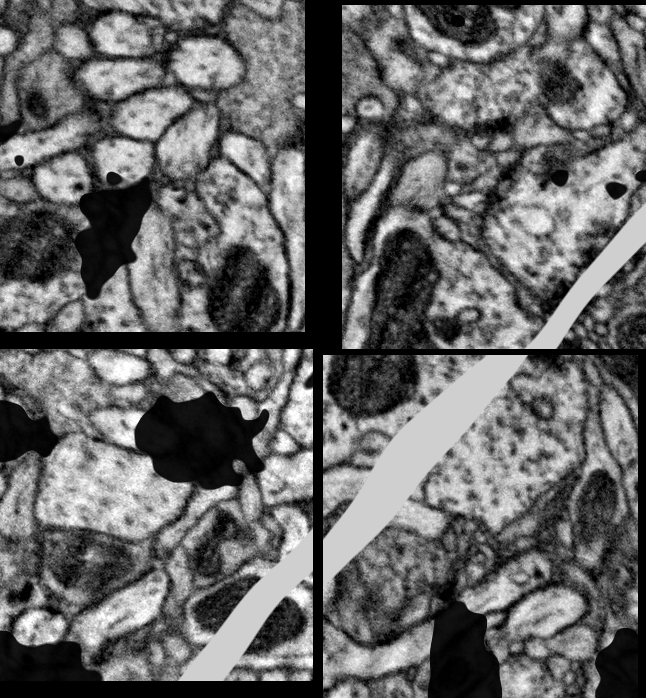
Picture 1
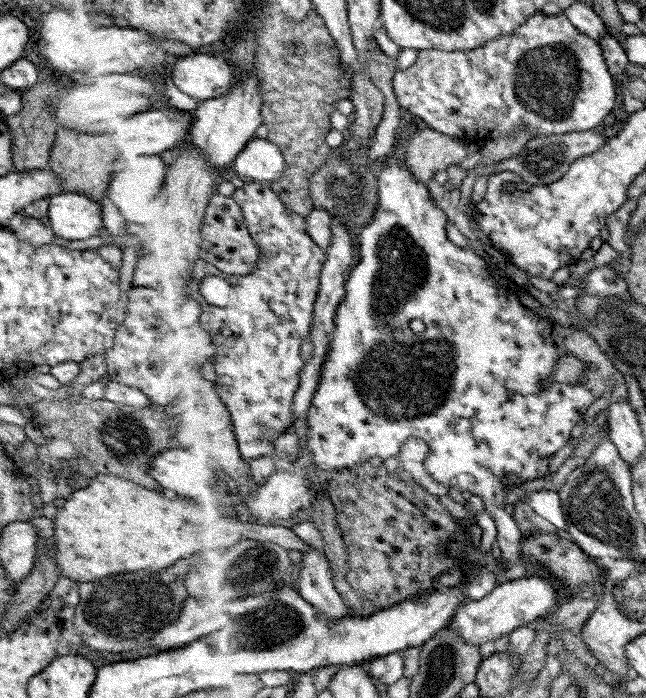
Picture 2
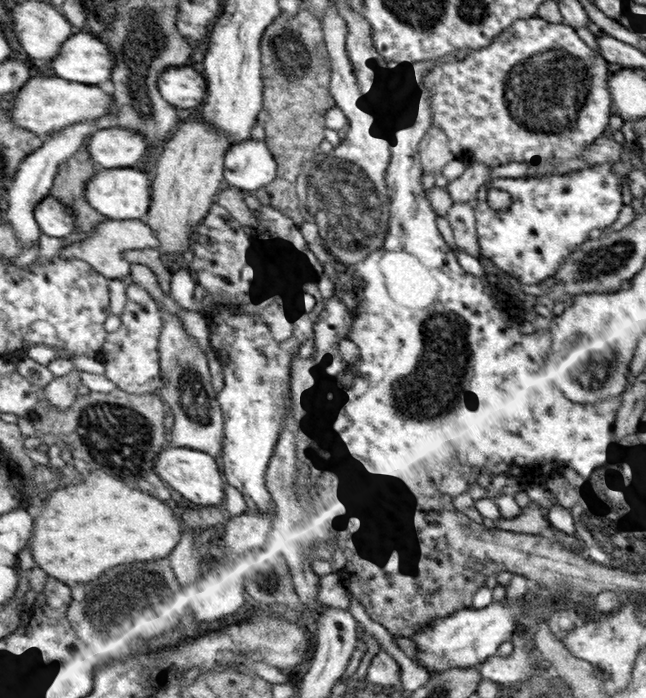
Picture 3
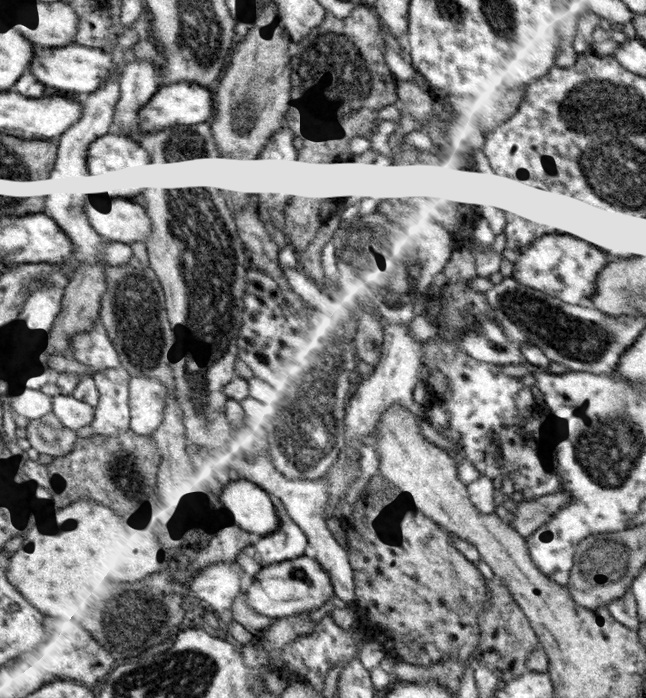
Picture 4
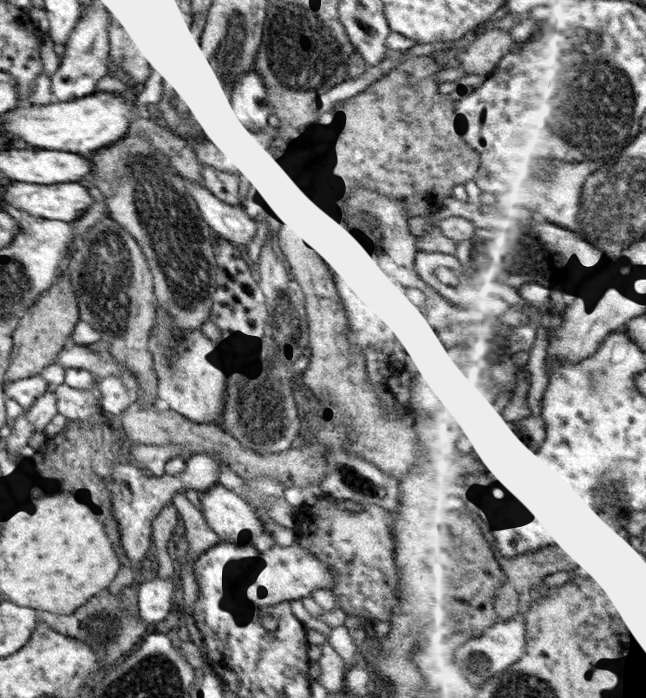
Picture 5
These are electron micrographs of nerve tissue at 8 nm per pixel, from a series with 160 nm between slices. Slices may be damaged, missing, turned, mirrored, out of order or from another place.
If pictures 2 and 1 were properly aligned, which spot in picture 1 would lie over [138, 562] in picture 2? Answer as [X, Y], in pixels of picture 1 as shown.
[108, 522]

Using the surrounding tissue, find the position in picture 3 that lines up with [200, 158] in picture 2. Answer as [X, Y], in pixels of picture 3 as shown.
[196, 169]

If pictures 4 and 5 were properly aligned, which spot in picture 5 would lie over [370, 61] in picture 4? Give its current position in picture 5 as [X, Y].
[339, 36]

